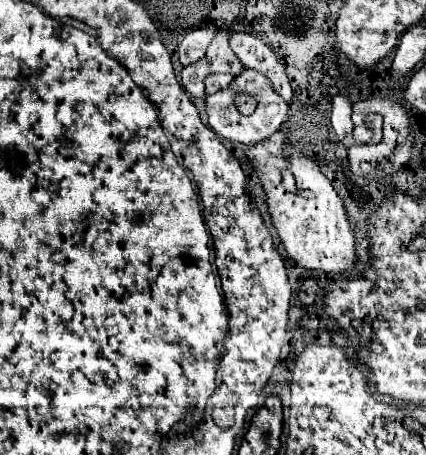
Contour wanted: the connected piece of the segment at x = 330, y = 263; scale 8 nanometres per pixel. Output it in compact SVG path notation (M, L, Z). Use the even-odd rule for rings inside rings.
M275 132L263 142L249 146L247 158L253 162L255 172L265 188L273 224L287 254L303 268L319 270L325 274L345 274L357 264L357 240L345 210L343 200L337 196L331 182L321 174L317 164L295 150L289 140ZM283 170L295 178L295 190L285 190Z

